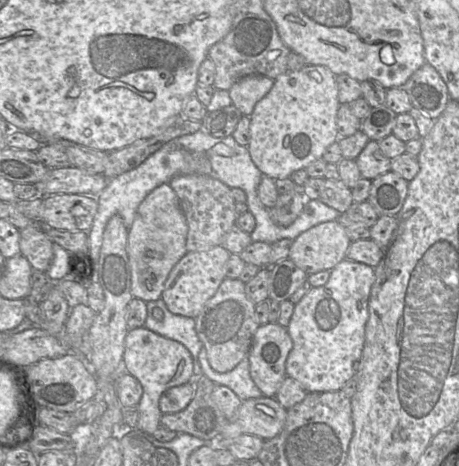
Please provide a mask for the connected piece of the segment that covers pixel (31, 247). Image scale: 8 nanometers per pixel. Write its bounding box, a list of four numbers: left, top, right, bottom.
[20,224,53,272]

